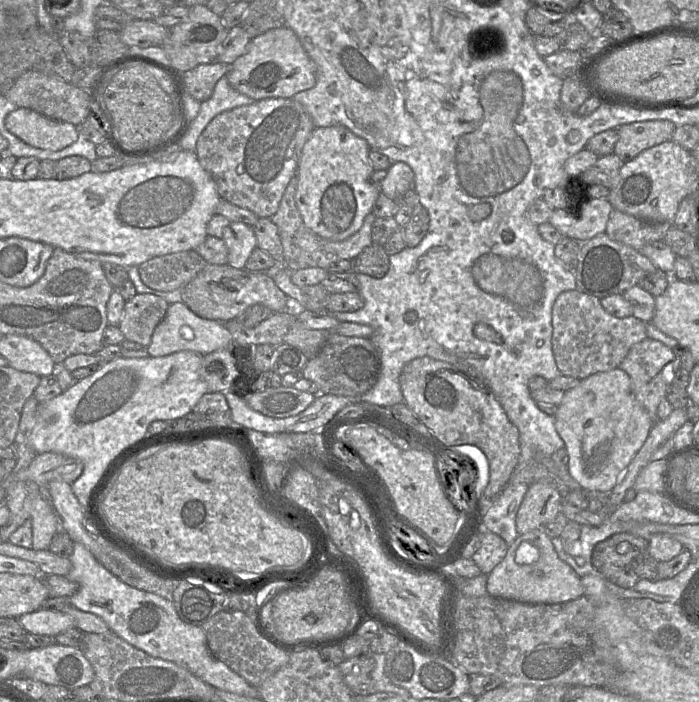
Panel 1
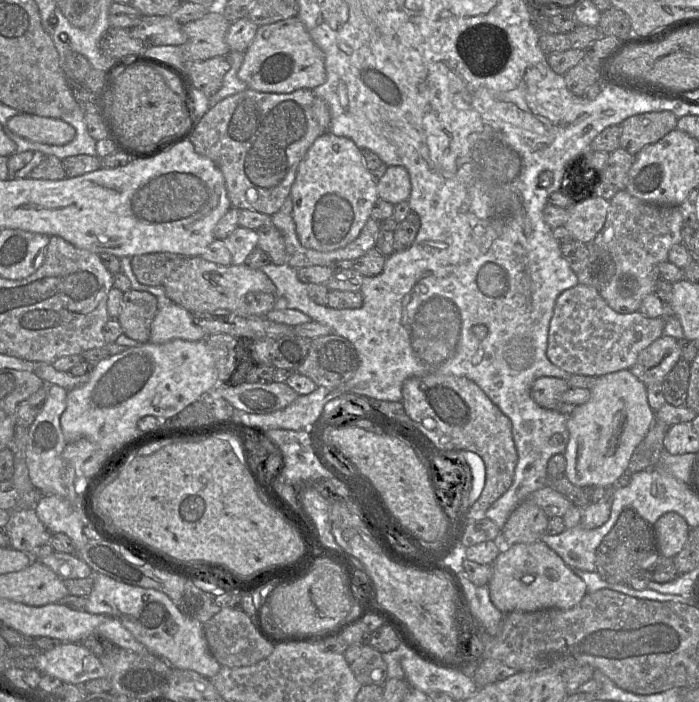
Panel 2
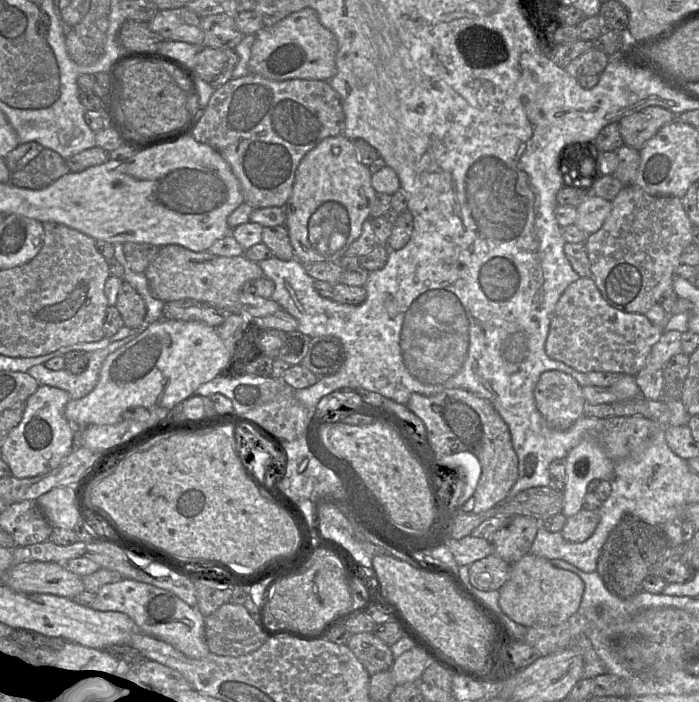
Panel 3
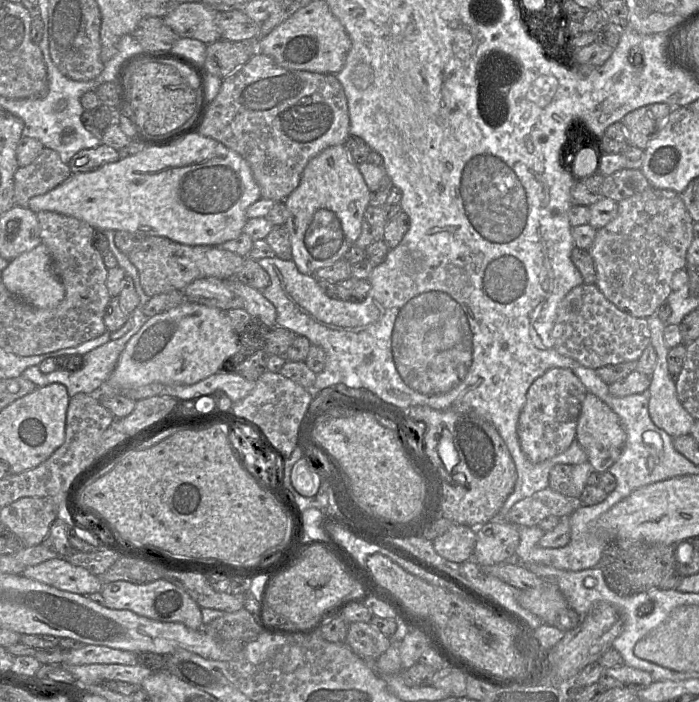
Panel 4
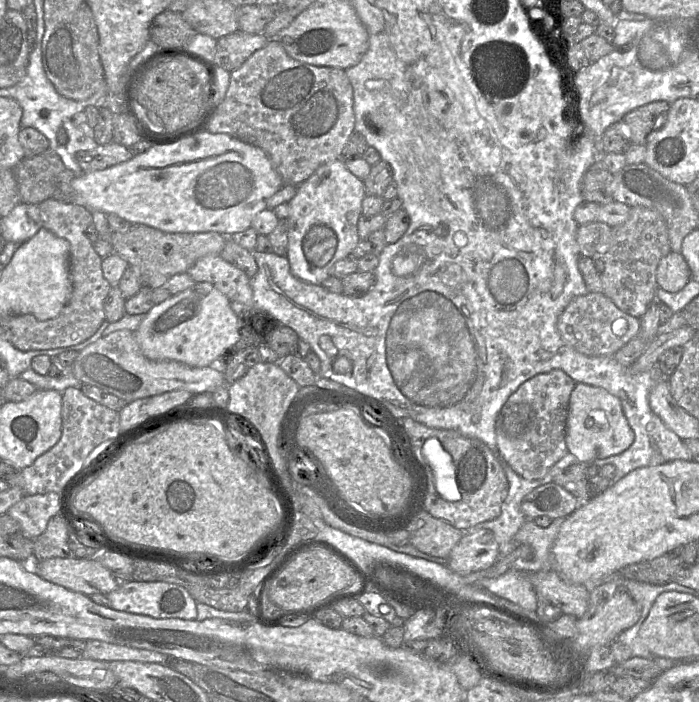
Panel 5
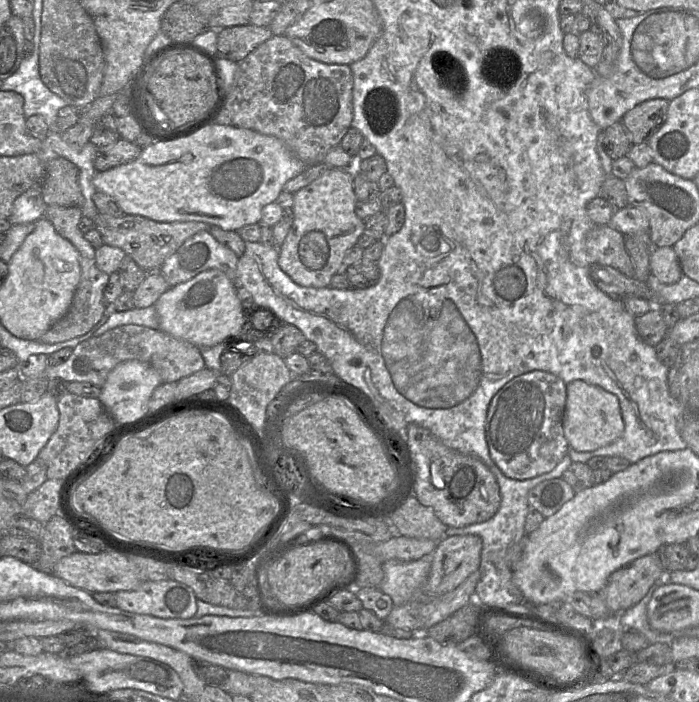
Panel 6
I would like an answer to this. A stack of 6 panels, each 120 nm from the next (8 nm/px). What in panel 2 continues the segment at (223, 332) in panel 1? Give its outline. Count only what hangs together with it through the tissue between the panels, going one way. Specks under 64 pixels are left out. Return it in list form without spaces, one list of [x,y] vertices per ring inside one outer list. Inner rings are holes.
[[[171,303],[161,307],[152,322],[149,342],[163,344],[175,339],[205,341],[208,334],[195,324],[192,314]]]

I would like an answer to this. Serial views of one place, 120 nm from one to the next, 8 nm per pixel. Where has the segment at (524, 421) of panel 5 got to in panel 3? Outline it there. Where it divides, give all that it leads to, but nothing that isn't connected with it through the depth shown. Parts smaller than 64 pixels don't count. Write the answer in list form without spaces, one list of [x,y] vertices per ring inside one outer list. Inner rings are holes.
[[[564,372],[542,373],[534,389],[534,399],[548,425],[558,431],[567,430],[584,416],[586,400],[582,387]]]

